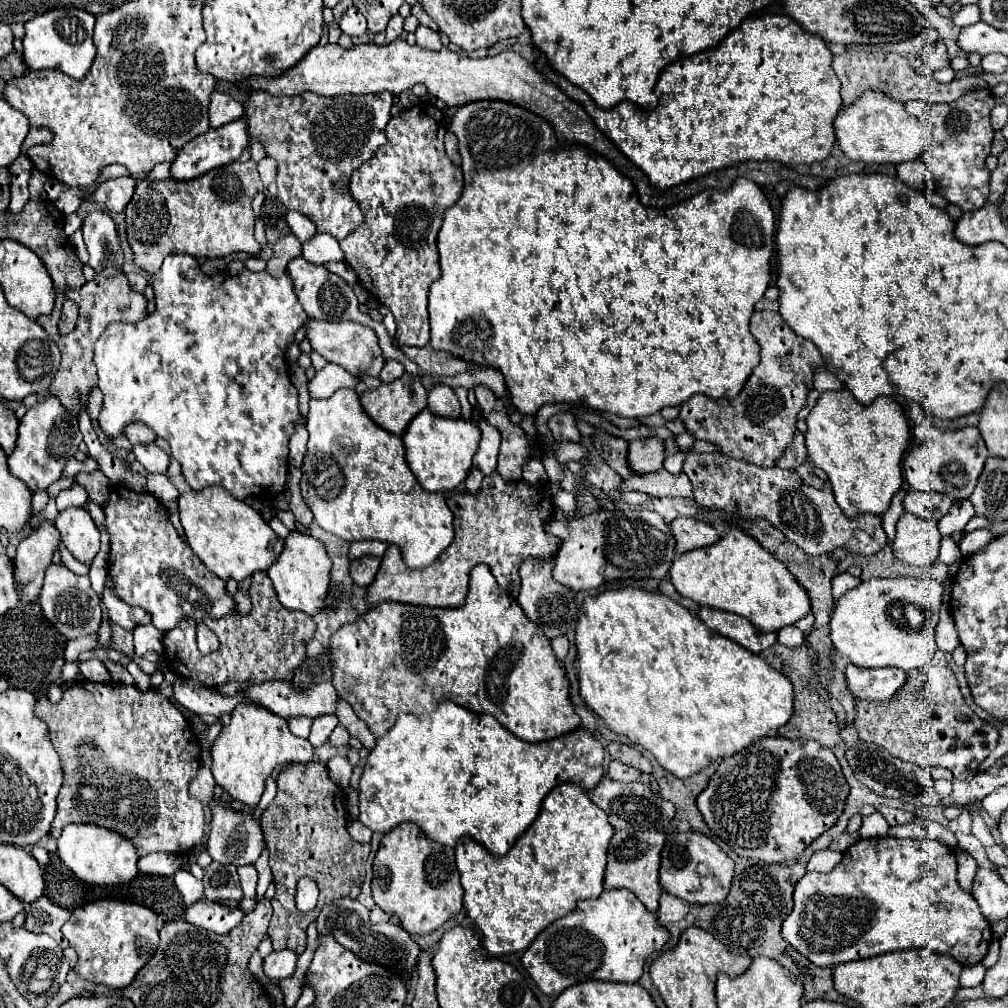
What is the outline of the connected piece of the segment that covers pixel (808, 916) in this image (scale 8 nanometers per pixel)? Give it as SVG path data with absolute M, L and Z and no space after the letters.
M892 836L860 838L856 844L844 850L840 864L834 866L832 872L806 872L796 882L792 894L794 908L784 918L780 934L804 958L820 968L922 946L948 954L964 966L978 964L992 942L992 928L990 922L980 914L976 900L960 888L956 872L956 852L940 840L920 838L918 842Z

